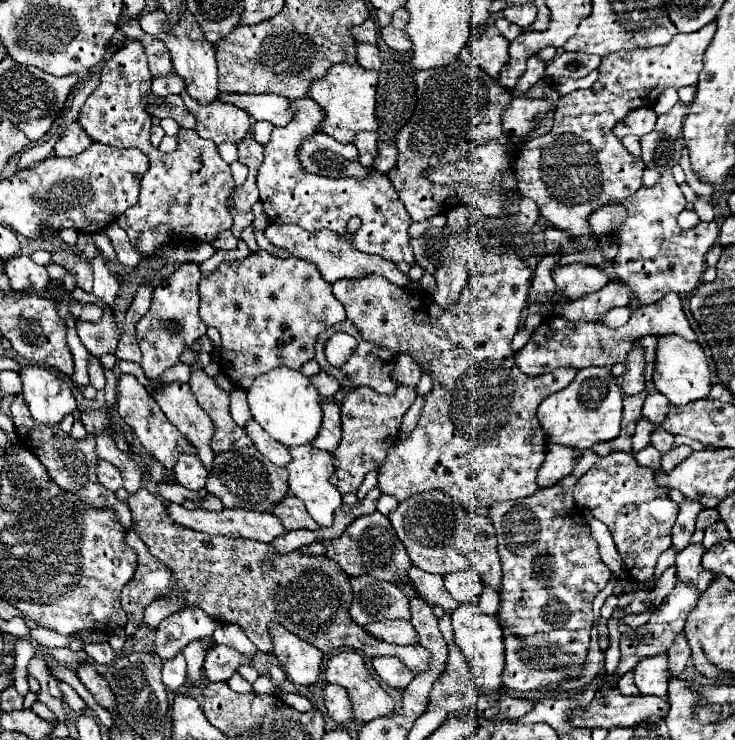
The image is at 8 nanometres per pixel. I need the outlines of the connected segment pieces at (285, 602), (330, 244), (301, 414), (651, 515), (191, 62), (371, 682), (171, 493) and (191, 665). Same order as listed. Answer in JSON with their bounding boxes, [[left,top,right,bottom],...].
[[128,488,430,674],[265,218,410,288],[246,368,322,448],[573,452,680,582],[138,8,218,104],[324,652,396,724],[158,484,206,504],[184,636,214,682]]

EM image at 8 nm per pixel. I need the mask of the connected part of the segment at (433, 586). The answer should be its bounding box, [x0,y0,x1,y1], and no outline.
[408,566,458,614]

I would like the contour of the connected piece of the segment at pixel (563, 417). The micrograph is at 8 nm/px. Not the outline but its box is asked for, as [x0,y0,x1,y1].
[538,366,624,450]

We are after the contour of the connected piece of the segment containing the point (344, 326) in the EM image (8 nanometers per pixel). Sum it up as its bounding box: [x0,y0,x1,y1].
[314,320,398,394]

